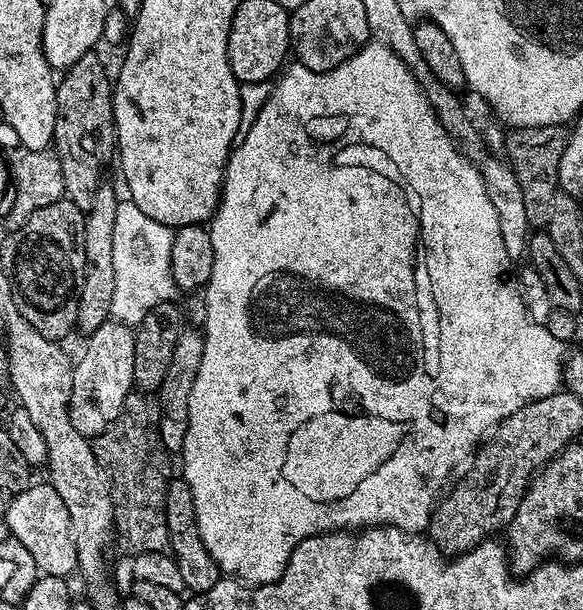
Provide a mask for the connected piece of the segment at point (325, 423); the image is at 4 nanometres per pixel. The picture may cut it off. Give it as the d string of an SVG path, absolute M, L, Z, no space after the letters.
M371 40L359 53L348 58L343 65L337 65L336 68L323 73L317 73L297 63L290 64L285 66L284 72L273 82L270 97L266 104L260 107L260 111L256 115L256 123L252 123L252 129L248 131L242 141L235 144L222 180L222 200L218 202L218 209L208 222L212 251L214 252L214 262L212 263L214 286L212 286L210 299L207 302L208 315L204 326L207 362L200 365L199 386L192 389L190 437L185 438L184 446L188 451L184 471L190 477L188 487L192 487L192 503L196 503L196 523L200 527L200 539L204 539L204 547L208 547L208 555L212 555L212 559L223 574L243 583L249 583L251 586L267 585L280 579L280 575L284 575L284 571L288 567L288 559L292 555L292 551L296 551L296 547L301 541L315 537L317 533L361 531L375 525L391 525L406 533L416 534L429 530L430 515L434 512L434 506L438 504L448 485L448 481L442 477L448 476L454 469L454 465L450 461L458 461L466 452L469 454L471 451L477 450L487 434L493 431L508 415L512 415L512 411L520 411L520 407L524 407L536 399L544 399L548 395L559 392L560 386L563 384L563 342L554 341L545 324L538 324L529 317L525 303L522 301L522 294L519 293L519 286L514 283L506 285L508 260L500 235L499 218L492 200L486 194L482 174L479 173L477 164L459 148L454 138L438 122L438 116L434 114L430 100L426 98L422 91L422 84L414 78L412 70L406 68L406 64L389 47L381 45L376 40Z

